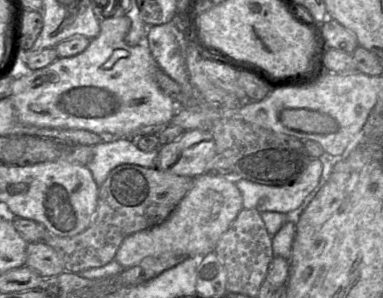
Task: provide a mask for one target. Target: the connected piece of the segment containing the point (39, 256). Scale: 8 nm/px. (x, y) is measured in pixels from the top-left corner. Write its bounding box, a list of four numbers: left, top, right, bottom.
[26,241,65,279]

